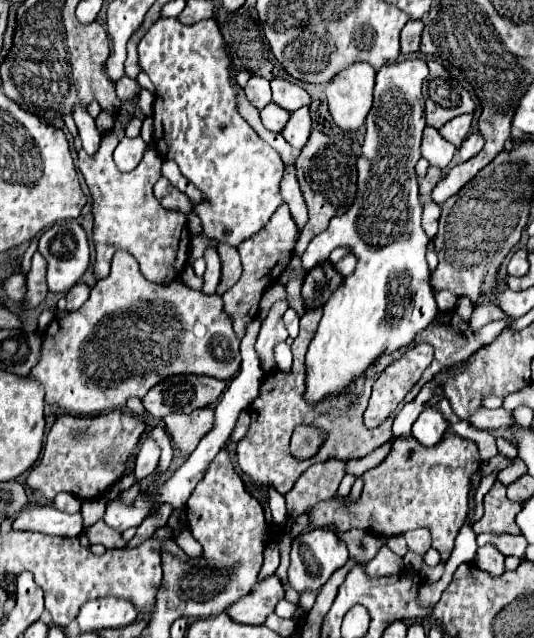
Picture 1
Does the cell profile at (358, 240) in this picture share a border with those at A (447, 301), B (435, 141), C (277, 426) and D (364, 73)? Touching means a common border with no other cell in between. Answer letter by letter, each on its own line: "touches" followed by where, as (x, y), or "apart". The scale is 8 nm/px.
A: touches (435, 301)
B: touches (421, 139)
C: touches (304, 369)
D: touches (372, 97)

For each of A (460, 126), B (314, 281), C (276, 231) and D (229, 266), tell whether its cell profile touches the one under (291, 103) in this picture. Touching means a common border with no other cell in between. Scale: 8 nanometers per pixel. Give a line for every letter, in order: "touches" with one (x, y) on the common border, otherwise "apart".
A: apart
B: apart
C: apart
D: apart

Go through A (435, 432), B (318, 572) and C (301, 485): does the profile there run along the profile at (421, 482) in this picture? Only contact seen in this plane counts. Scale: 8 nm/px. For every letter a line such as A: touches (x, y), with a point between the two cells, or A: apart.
A: touches (424, 444)
B: touches (315, 527)
C: touches (318, 502)

